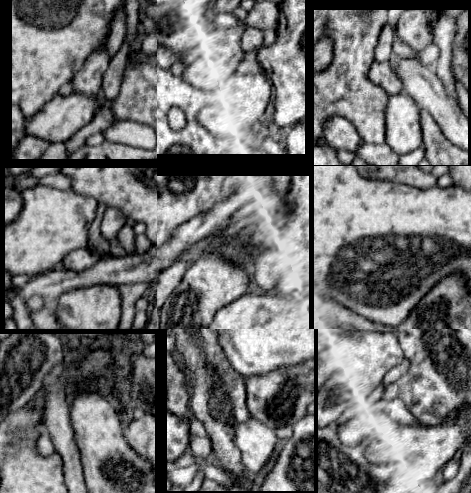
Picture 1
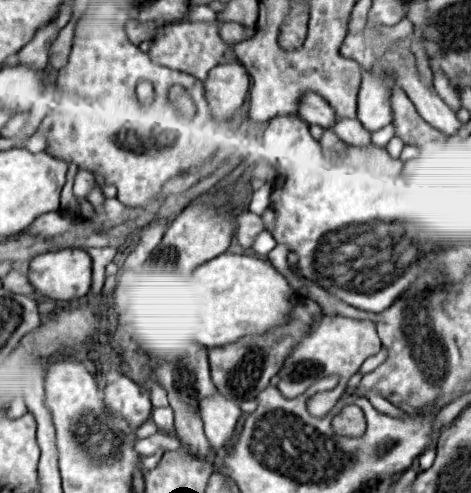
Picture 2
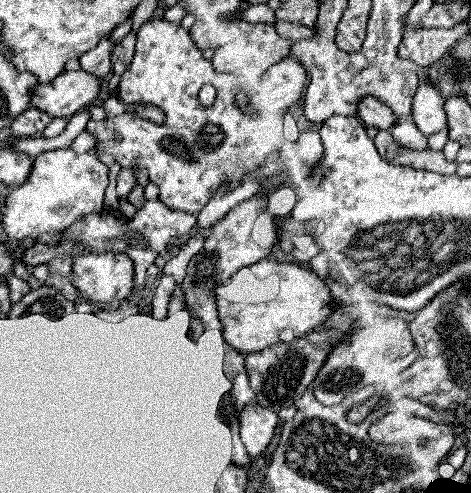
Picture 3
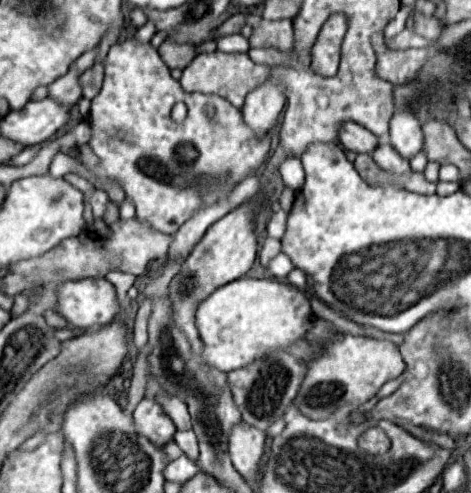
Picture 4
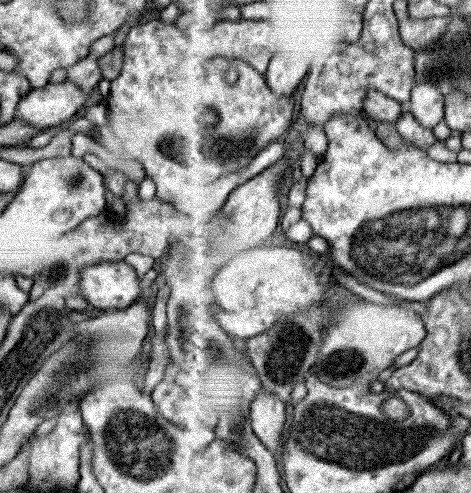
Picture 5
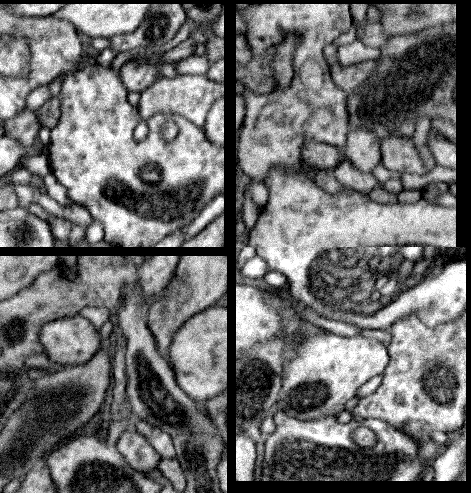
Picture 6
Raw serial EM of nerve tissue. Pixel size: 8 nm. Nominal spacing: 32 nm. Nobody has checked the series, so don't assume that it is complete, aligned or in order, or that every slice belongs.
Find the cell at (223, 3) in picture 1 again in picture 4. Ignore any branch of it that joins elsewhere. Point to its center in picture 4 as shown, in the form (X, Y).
(235, 23)

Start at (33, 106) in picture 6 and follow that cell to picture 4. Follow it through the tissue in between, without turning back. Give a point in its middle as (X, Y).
(85, 63)

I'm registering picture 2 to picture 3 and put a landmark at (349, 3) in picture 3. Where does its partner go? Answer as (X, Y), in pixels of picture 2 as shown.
(290, 3)

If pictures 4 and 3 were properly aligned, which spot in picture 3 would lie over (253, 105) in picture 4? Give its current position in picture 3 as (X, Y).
(274, 78)

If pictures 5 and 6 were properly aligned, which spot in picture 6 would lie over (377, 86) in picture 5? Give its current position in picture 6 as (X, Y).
(313, 133)

